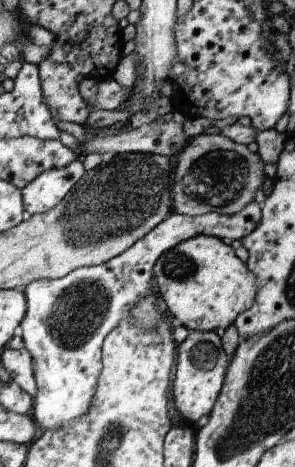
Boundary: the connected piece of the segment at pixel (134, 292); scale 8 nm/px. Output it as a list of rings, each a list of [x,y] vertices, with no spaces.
[[[255,201],[236,214],[170,214],[170,218],[108,262],[80,267],[65,277],[40,279],[24,287],[22,290],[28,299],[29,312],[19,325],[19,334],[33,358],[39,393],[34,396],[32,418],[37,422],[40,433],[62,428],[89,412],[102,370],[102,340],[129,317],[136,302],[142,302],[142,298],[151,292],[153,268],[162,254],[188,238],[202,234],[226,240],[241,239],[253,233],[260,224],[261,207]]]

